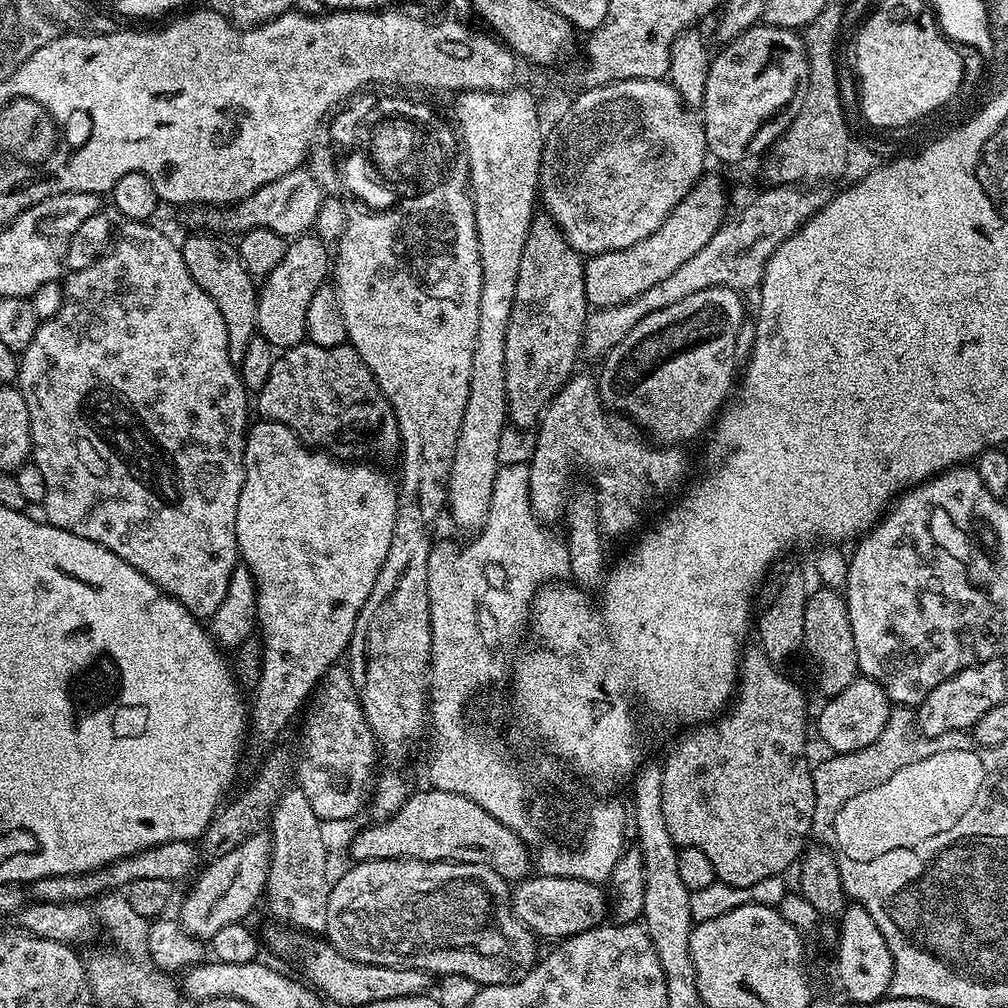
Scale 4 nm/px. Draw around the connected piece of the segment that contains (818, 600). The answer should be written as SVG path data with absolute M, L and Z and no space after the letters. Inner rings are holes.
M817 587L817 592L807 597L804 605L804 647L805 653L812 655L816 663L816 680L831 698L846 690L852 680L857 679L856 651L854 650L854 630L850 630L848 602L841 593L832 588Z

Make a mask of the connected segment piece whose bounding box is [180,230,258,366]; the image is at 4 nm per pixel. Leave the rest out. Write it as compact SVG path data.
M196 230L182 240L180 253L186 262L186 270L190 270L190 278L214 298L218 310L222 314L222 322L226 322L226 342L230 350L230 362L239 366L243 354L250 345L250 340L257 335L256 326L256 298L258 295L257 281L242 266L239 247L232 244L220 234L213 234L207 230Z

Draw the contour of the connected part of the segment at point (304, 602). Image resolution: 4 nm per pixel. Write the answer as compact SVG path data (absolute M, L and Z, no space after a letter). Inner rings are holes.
M257 419L249 427L244 438L244 481L242 494L238 494L238 514L236 515L236 550L239 559L250 570L256 583L256 622L258 636L264 645L262 654L262 674L257 682L254 695L256 701L250 704L250 740L256 744L272 744L284 732L284 727L296 716L300 707L309 703L310 697L317 691L318 685L326 673L337 663L336 660L348 651L348 643L352 640L354 626L358 622L358 614L370 598L370 590L374 590L374 582L378 582L378 570L382 570L382 562L386 562L386 553L390 550L390 538L394 538L394 522L396 521L396 493L398 484L372 462L345 462L335 456L329 456L323 450L308 447L288 429L285 424L276 420Z

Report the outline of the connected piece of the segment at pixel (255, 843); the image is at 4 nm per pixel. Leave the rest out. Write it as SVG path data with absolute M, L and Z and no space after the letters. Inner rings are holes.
M267 835L251 836L242 846L212 860L204 873L195 877L196 885L184 896L180 904L178 923L183 931L198 940L210 942L222 926L247 921L252 907L261 903L268 887L268 871L272 865L272 841ZM200 876L200 877L199 877Z

